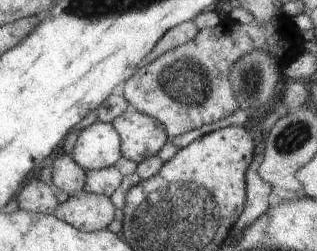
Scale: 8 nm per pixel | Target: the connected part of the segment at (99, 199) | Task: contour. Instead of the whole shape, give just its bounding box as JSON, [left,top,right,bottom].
[53,191,116,232]

